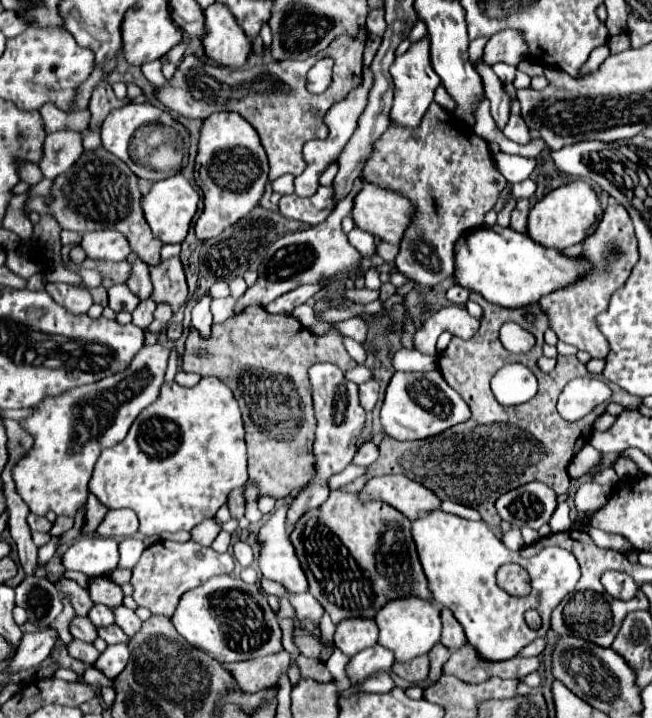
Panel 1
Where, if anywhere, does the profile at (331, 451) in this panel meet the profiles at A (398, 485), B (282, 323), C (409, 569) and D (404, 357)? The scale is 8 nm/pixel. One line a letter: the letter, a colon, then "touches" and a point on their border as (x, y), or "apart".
A: apart
B: touches (314, 416)
C: touches (312, 508)
D: apart

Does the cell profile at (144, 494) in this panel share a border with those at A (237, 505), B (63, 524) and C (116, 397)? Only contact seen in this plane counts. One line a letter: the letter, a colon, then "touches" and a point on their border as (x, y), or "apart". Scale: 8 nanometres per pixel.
A: touches (232, 490)
B: apart
C: touches (122, 438)

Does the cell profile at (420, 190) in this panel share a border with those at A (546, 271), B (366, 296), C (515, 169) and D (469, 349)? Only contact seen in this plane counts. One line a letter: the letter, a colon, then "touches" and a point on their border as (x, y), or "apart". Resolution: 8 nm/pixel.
A: touches (455, 246)
B: apart
C: touches (498, 169)
D: apart

